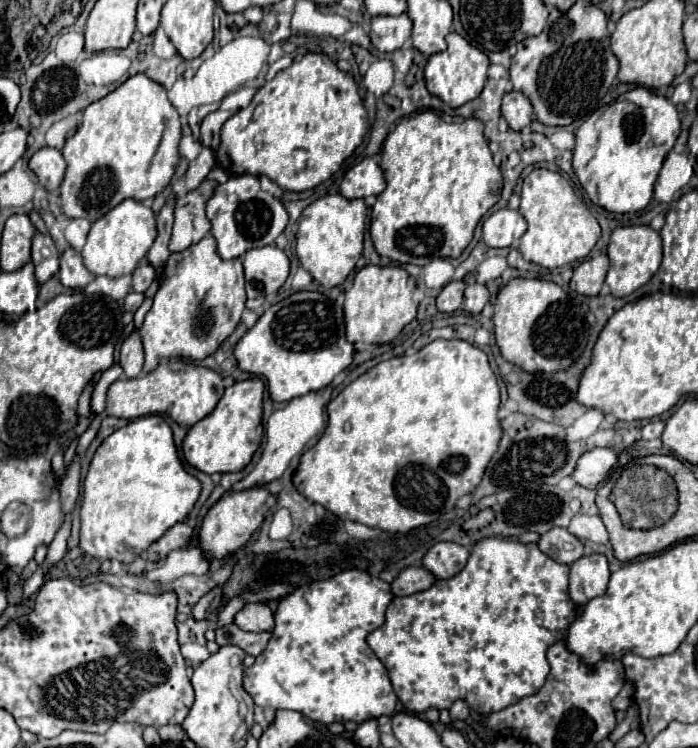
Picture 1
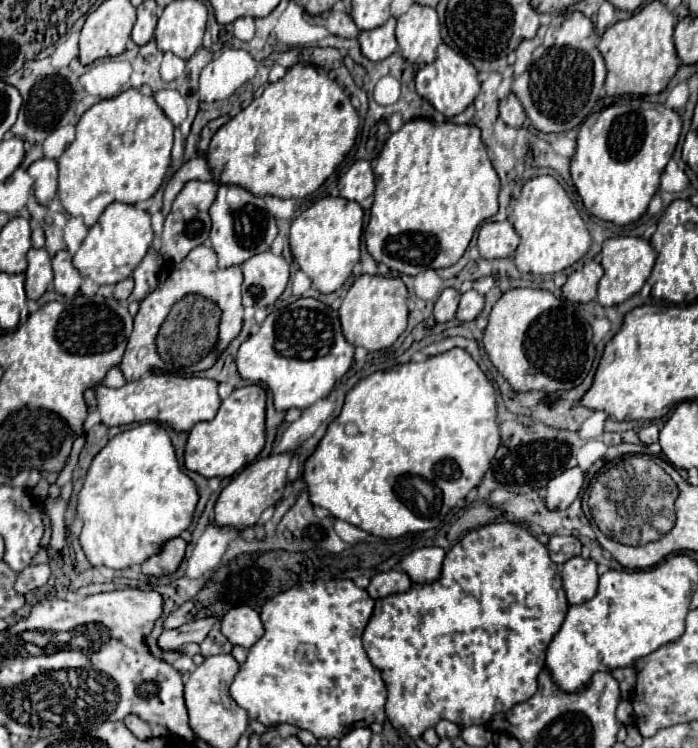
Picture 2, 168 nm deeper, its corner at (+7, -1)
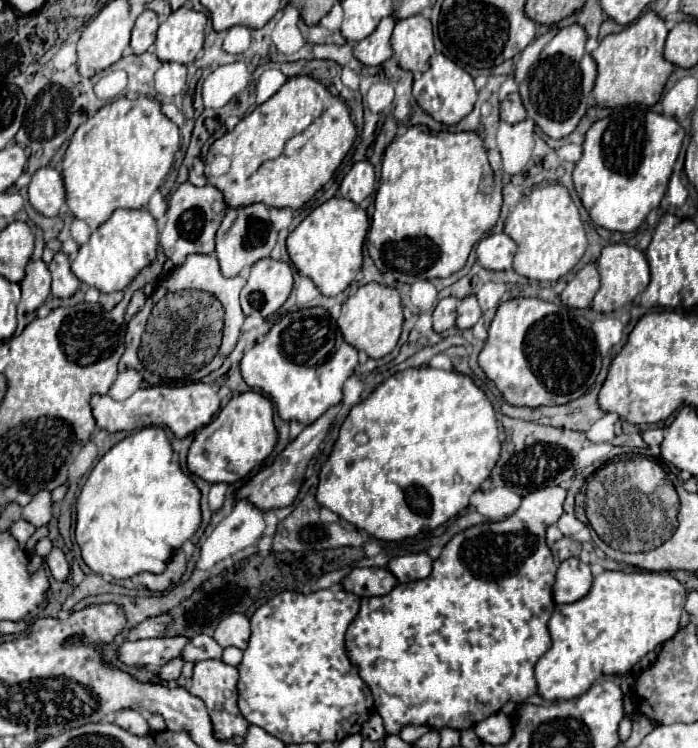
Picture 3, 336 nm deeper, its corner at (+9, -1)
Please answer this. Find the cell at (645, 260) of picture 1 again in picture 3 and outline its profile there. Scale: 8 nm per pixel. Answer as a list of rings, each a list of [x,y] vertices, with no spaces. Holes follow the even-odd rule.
[[[616,243],[616,245],[606,245],[602,249],[600,261],[596,261],[598,273],[600,273],[600,291],[596,293],[592,301],[592,309],[596,313],[612,313],[618,307],[624,307],[626,303],[632,303],[636,295],[640,295],[648,283],[650,283],[650,269],[646,255],[630,245]]]

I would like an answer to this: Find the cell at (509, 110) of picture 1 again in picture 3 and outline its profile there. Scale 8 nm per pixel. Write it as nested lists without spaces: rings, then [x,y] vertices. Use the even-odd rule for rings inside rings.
[[[510,93],[502,103],[500,103],[500,117],[506,123],[520,123],[526,117],[526,109],[522,105],[522,99],[518,93]]]

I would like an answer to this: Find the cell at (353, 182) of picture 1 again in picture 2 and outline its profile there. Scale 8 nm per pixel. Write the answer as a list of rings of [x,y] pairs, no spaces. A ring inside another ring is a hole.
[[[356,161],[338,181],[340,197],[350,201],[362,201],[374,193],[374,173],[370,161]]]

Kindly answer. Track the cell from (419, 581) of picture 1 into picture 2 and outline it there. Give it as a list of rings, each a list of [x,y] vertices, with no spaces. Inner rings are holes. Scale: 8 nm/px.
[[[392,569],[392,571],[386,571],[386,573],[374,575],[366,591],[370,593],[370,597],[380,599],[380,597],[396,595],[396,593],[406,593],[410,587],[412,587],[410,577],[404,571]]]

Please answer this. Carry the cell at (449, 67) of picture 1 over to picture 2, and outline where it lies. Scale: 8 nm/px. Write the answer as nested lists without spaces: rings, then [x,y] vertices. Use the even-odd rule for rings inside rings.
[[[442,43],[438,47],[436,59],[432,63],[420,67],[420,71],[416,73],[416,91],[420,97],[428,99],[436,107],[436,111],[440,111],[446,117],[454,117],[454,115],[462,113],[478,95],[478,91],[480,91],[478,71],[474,69],[474,65],[470,65],[470,61],[466,57],[462,57],[452,47]]]

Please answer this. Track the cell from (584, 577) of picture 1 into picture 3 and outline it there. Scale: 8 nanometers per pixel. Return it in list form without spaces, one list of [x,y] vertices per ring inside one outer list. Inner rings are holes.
[[[570,557],[560,563],[556,571],[556,583],[552,589],[552,597],[558,605],[574,603],[580,597],[584,597],[592,587],[592,573],[590,565],[578,561],[576,557]]]

